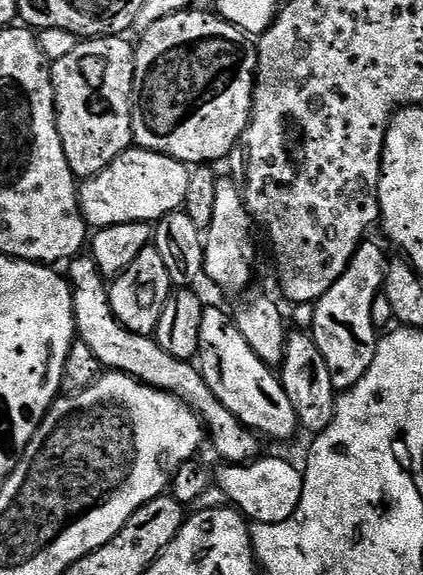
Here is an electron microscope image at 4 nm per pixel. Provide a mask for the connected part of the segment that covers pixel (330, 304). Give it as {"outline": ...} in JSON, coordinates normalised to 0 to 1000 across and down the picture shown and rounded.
{"outline":[[[853,421],[818,475],[809,475],[809,482],[799,482],[799,489],[790,489],[790,496],[780,496],[780,503],[771,503],[766,515],[747,522],[742,529],[747,543],[738,548],[733,581],[752,600],[752,614],[761,614],[761,623],[771,628],[771,642],[780,642],[780,670],[790,670],[790,677],[799,683],[818,682],[837,670],[846,670],[846,663],[856,663],[856,656],[865,656],[865,642],[875,642],[875,635],[884,635],[894,570],[879,557],[879,539],[884,523],[903,510],[922,450],[920,445],[908,445],[908,437],[894,424],[870,421]]]}

